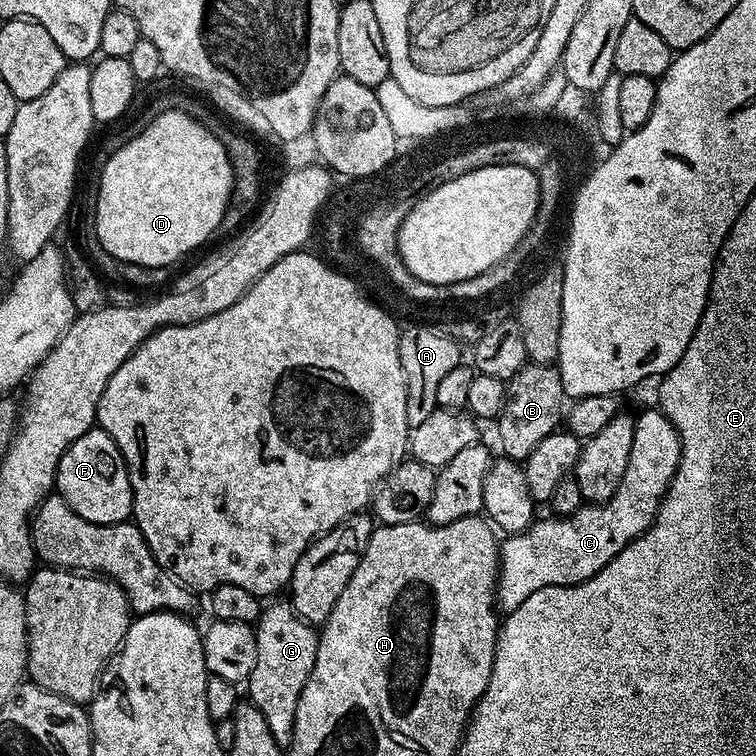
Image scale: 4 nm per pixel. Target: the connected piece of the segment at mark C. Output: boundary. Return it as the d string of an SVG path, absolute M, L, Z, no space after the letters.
M635 430L630 459L618 490L604 504L583 504L570 516L537 518L525 532L503 537L496 603L501 613L518 610L530 594L546 586L570 586L588 581L605 568L634 538L647 532L659 512L681 458L681 436Z

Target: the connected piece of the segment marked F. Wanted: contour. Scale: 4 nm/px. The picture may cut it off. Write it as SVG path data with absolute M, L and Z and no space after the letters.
M93 426L78 442L62 454L56 471L55 491L86 522L95 524L123 524L132 515L132 483L128 467L110 434Z

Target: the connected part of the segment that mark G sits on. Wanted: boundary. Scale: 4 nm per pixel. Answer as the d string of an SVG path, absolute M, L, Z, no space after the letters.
M288 602L272 604L269 608L267 605L254 627L258 662L254 662L254 670L246 681L247 699L262 710L262 718L266 718L266 726L270 726L270 734L274 734L274 742L287 746L292 741L294 714L298 710L298 698L302 698L302 686L306 686L306 678L310 678L310 670L314 670L320 637L317 629L304 621Z

